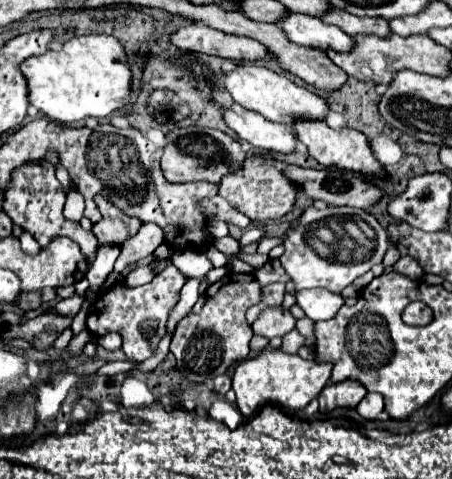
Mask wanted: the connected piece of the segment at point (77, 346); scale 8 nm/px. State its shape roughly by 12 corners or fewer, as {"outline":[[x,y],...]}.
{"outline":[[87,329],[73,335],[67,345],[69,355],[81,355],[85,343],[93,339]]}

